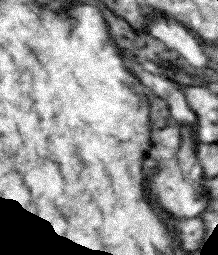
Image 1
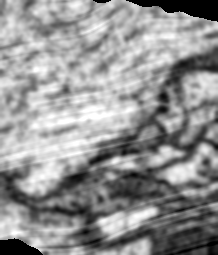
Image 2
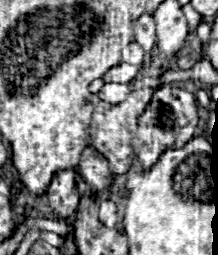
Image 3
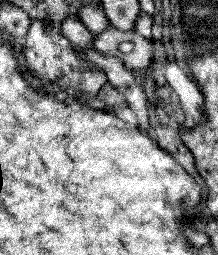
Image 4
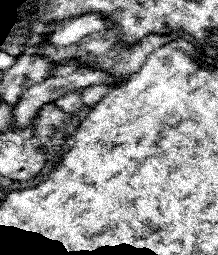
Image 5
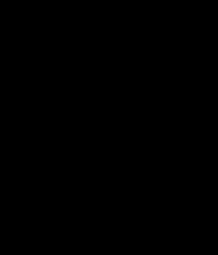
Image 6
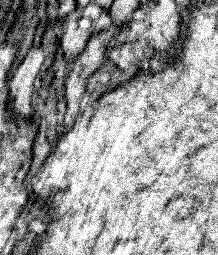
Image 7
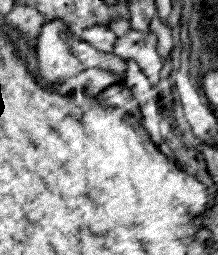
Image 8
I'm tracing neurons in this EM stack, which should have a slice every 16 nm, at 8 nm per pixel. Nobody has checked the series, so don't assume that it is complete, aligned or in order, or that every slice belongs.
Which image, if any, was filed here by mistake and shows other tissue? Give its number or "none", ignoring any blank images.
3

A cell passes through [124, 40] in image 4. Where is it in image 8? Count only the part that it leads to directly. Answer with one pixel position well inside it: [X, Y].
[138, 49]

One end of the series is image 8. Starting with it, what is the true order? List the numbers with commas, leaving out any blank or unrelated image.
8, 2, 1, 7, 4, 5

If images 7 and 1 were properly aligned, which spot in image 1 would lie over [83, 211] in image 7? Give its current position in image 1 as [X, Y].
[39, 48]

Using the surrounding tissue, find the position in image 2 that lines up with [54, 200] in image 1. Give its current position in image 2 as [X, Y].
[109, 16]

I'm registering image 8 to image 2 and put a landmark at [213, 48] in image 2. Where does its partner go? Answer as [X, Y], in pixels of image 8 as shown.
[14, 52]

